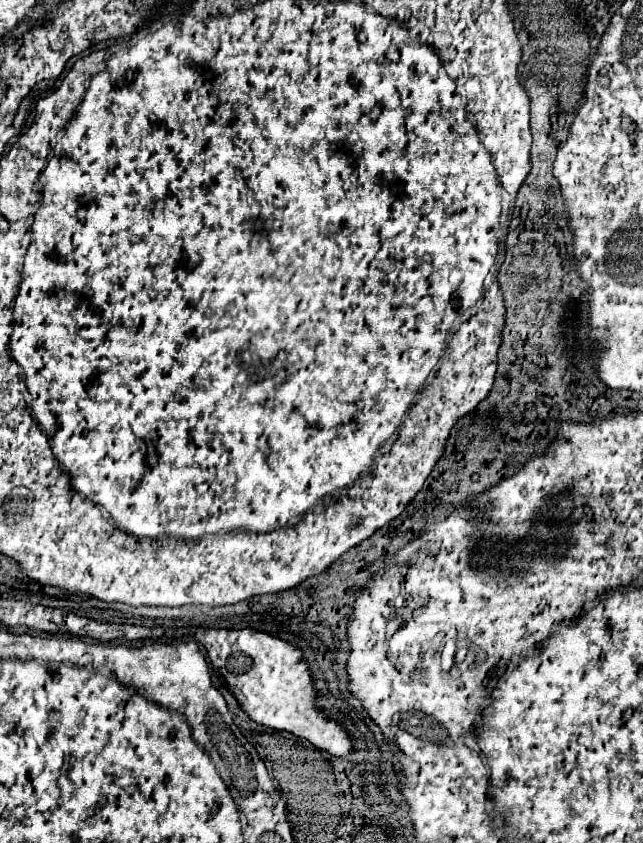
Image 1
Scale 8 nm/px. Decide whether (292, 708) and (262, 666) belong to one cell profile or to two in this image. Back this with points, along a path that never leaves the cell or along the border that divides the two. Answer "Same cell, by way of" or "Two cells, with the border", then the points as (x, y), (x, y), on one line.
Same cell, by way of (278, 693)

